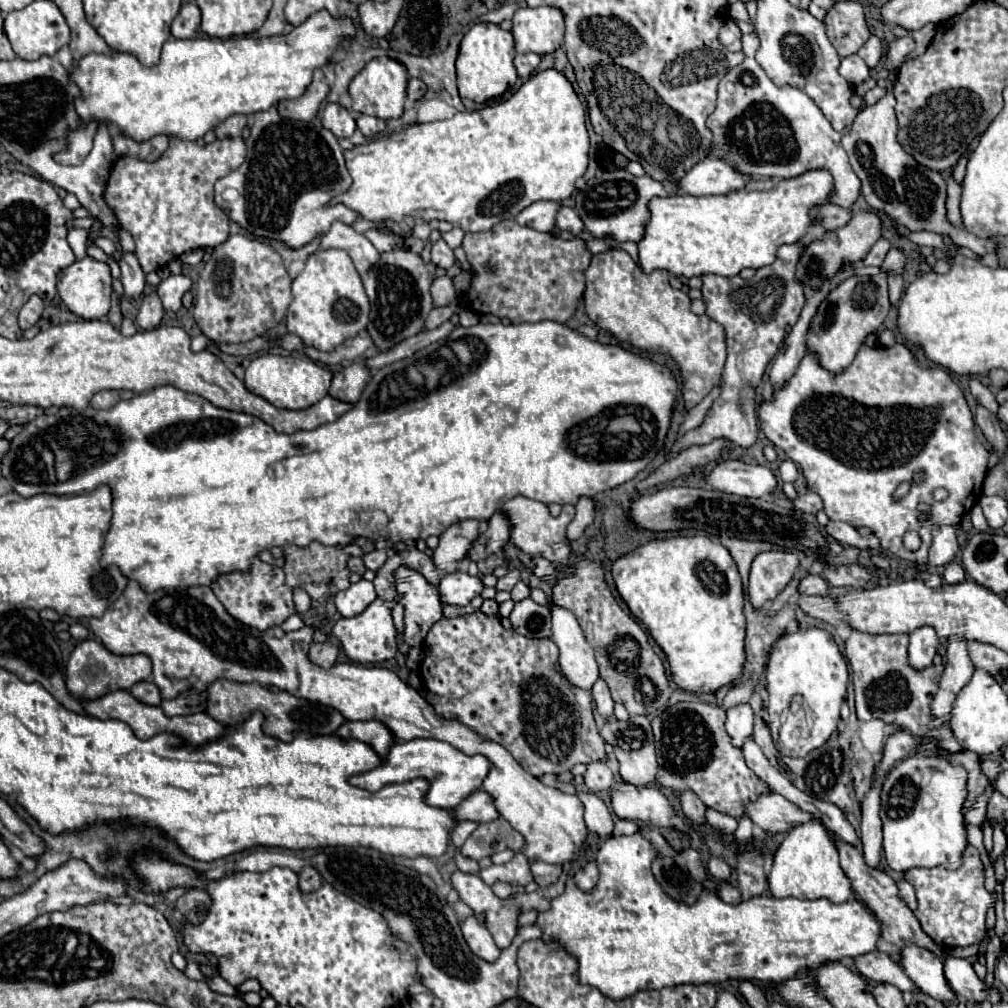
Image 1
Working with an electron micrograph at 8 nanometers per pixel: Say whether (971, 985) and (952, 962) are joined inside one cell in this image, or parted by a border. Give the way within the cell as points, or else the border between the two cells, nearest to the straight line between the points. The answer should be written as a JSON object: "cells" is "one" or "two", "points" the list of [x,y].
{"cells":"one","points":[[972,983]]}

